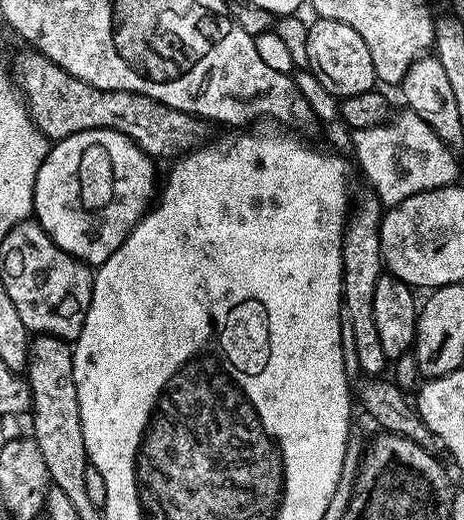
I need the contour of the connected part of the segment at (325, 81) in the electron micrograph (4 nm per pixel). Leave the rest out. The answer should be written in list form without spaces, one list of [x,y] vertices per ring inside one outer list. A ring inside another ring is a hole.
[[[319,17],[318,22],[310,27],[307,35],[307,59],[308,72],[313,72],[314,79],[334,99],[359,95],[378,84],[375,63],[371,63],[371,51],[367,51],[367,43],[363,43],[355,27],[347,23]]]

